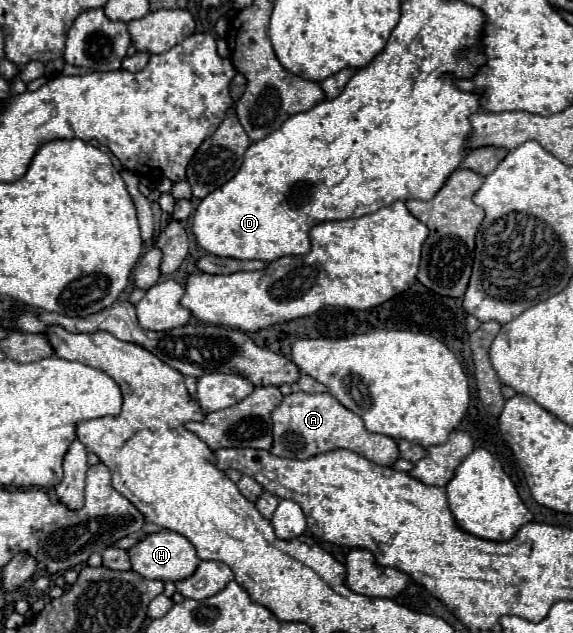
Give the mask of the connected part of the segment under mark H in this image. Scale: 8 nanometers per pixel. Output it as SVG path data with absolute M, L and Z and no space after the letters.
M160 530L160 532L152 532L144 536L138 544L134 544L128 550L128 556L130 556L130 564L134 572L138 572L144 578L162 580L162 582L178 582L182 578L188 578L200 562L194 546L182 534L176 534L170 530Z

